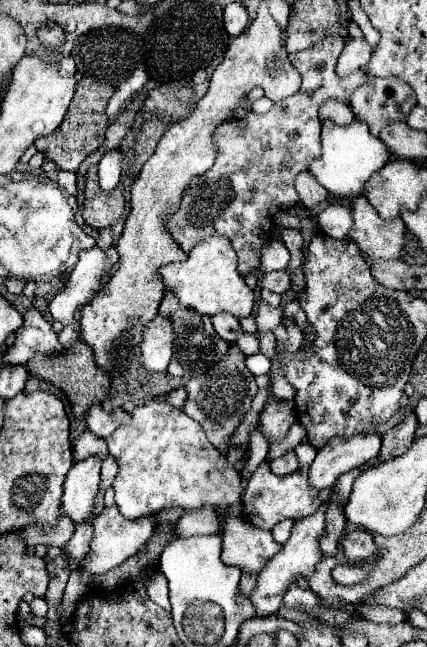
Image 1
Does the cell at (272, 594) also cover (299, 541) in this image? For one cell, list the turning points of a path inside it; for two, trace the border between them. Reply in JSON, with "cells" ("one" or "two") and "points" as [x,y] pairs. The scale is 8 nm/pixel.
{"cells":"one","points":[[278,564]]}

